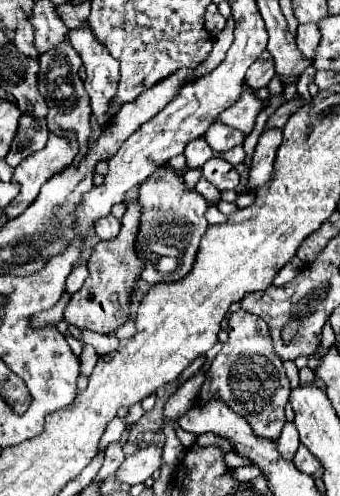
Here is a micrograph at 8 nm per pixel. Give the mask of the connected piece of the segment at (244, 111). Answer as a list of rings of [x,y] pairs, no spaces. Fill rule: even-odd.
[[[245,86],[241,98],[219,116],[219,122],[227,124],[231,128],[237,128],[237,130],[245,132],[245,136],[249,136],[255,126],[255,118],[261,110],[261,100],[257,100],[253,92],[255,90]]]

